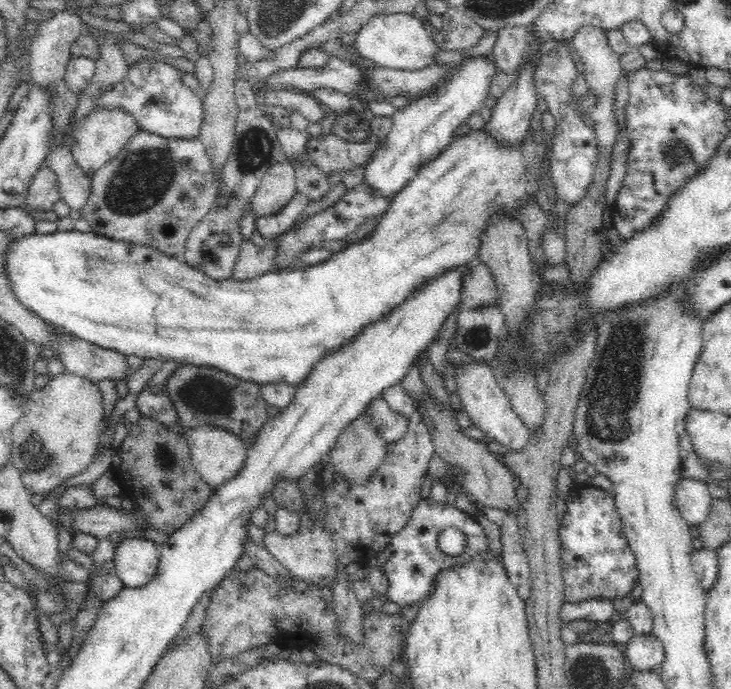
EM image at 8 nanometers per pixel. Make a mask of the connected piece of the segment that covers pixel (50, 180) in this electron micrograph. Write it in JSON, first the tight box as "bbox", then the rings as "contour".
{"bbox":[26,164,60,212],"contour":[[[43,164],[34,175],[29,186],[26,203],[30,208],[44,212],[51,210],[52,205],[60,198],[58,175],[50,165]]]}

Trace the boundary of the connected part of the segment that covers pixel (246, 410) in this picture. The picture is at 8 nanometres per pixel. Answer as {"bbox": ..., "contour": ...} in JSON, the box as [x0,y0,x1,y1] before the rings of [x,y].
{"bbox":[162,365,271,446],"contour":[[[180,365],[167,376],[162,391],[172,403],[179,428],[221,428],[241,438],[247,446],[254,444],[256,436],[271,418],[267,410],[270,405],[262,397],[261,385],[245,381],[216,367]]]}

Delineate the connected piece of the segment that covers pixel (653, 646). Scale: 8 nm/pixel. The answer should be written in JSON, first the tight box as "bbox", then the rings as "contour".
{"bbox":[622,632,664,670],"contour":[[[652,632],[635,634],[622,648],[634,669],[657,670],[664,658],[664,647]]]}

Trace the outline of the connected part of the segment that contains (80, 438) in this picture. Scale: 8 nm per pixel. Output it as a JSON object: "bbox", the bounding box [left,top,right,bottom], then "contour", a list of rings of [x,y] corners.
{"bbox":[10,370,107,495],"contour":[[[66,370],[52,376],[42,388],[34,389],[29,394],[29,400],[26,403],[27,410],[24,417],[12,426],[13,444],[10,461],[20,471],[26,489],[31,493],[44,495],[57,488],[60,482],[80,474],[92,464],[98,450],[107,413],[104,401],[102,401],[102,391],[97,383]]]}

